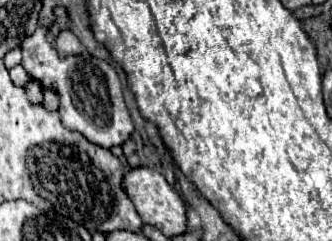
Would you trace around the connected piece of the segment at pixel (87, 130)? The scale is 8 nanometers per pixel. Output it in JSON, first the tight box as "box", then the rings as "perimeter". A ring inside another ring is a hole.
{"box":[21,27,133,149],"perimeter":[[[37,27],[33,35],[23,39],[21,65],[33,81],[41,83],[43,89],[55,91],[59,95],[57,113],[61,117],[63,127],[81,133],[87,141],[105,149],[113,145],[123,145],[133,133],[133,121],[123,101],[117,71],[107,61],[97,57],[81,57],[81,55],[61,57],[45,37],[47,37],[45,29]]]}

